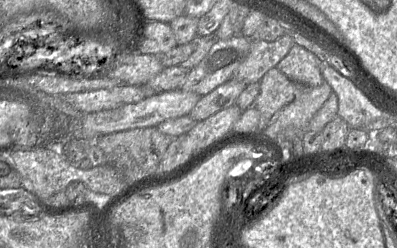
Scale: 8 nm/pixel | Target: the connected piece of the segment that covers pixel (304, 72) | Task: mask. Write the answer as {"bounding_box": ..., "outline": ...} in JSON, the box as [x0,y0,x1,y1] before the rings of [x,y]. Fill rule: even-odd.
{"bounding_box":[276,43,324,86],"outline":[[[294,43],[276,66],[288,77],[305,86],[319,86],[324,82],[317,56],[301,45]]]}

